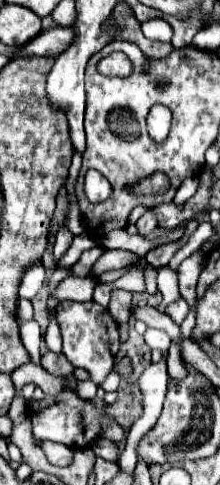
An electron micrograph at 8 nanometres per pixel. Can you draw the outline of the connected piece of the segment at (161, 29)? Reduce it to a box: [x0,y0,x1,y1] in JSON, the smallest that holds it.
[141,18,173,42]

